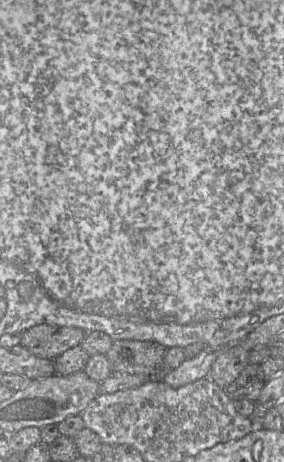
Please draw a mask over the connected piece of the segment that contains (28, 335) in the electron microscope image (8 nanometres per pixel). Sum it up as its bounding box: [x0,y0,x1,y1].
[20,324,86,360]

